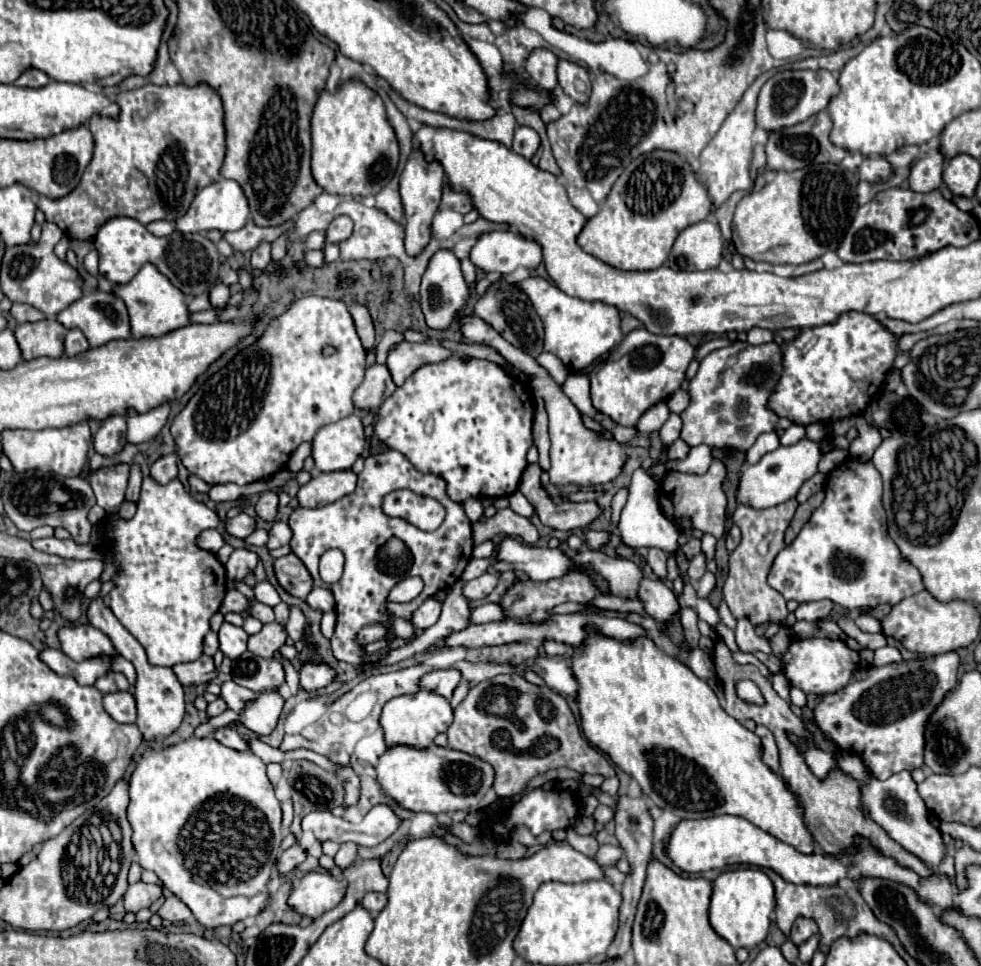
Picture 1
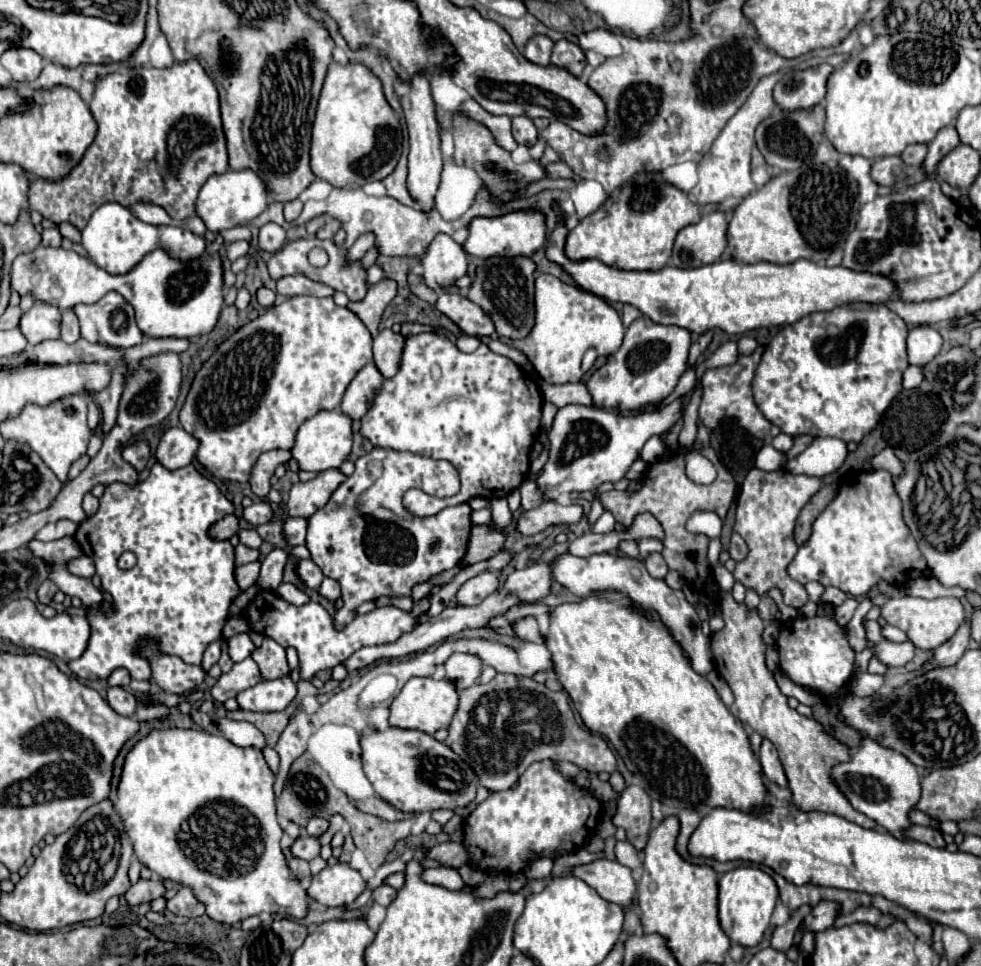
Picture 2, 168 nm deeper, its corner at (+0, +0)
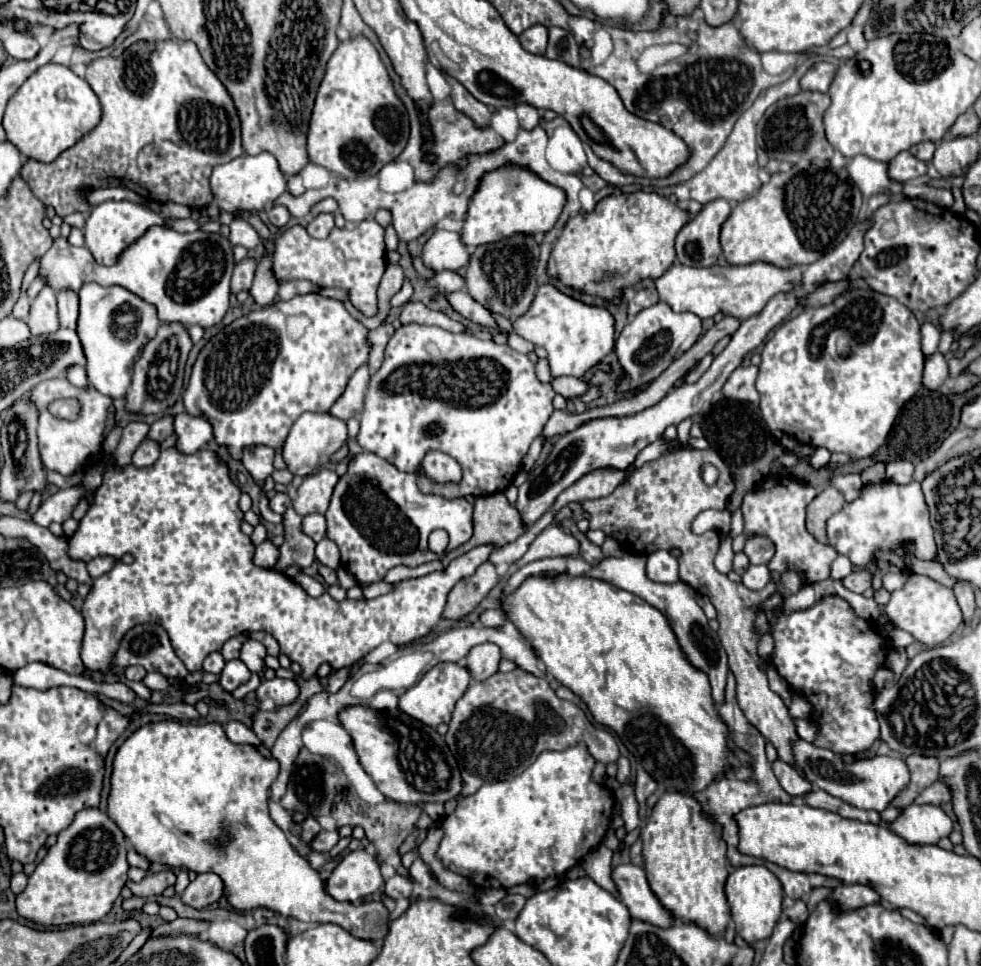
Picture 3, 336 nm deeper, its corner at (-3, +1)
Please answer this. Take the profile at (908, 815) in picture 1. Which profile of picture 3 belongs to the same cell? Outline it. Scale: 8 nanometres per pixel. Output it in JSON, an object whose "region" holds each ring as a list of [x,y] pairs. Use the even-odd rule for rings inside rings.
{"region":[[[797,740],[793,744],[793,752],[795,752],[795,762],[805,772],[811,784],[817,784],[821,790],[829,792],[835,798],[845,800],[855,808],[883,812],[891,804],[891,800],[895,800],[895,796],[899,796],[899,792],[907,788],[909,776],[911,776],[907,772],[907,764],[903,764],[899,756],[891,756],[891,754],[885,754],[885,756],[877,754],[873,758],[861,758],[847,764],[835,752],[827,748],[819,748],[805,740]]]}

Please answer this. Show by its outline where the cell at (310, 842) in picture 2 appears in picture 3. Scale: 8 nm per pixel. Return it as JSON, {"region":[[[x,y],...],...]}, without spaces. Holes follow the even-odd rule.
{"region":[[[333,830],[333,832],[319,832],[313,838],[313,842],[311,842],[311,850],[313,852],[329,852],[337,844],[337,840],[339,840],[337,830]]]}

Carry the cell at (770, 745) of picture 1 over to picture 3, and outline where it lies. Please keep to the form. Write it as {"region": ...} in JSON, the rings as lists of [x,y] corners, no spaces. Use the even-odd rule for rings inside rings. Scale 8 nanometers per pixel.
{"region":[[[775,760],[775,762],[771,764],[771,768],[773,768],[779,784],[783,786],[783,790],[785,790],[789,796],[801,796],[801,794],[805,794],[805,792],[811,790],[811,784],[809,784],[805,778],[801,778],[787,762]]]}

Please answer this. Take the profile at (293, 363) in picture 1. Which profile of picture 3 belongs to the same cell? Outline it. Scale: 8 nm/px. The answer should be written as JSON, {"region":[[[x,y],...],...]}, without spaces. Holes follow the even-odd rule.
{"region":[[[303,294],[255,310],[231,322],[203,346],[183,394],[185,410],[195,416],[197,404],[199,414],[213,426],[217,446],[225,446],[233,460],[241,460],[243,448],[255,444],[277,450],[303,412],[329,412],[331,404],[343,394],[347,380],[367,362],[371,350],[367,332],[369,330],[345,310],[343,302],[321,294]]]}

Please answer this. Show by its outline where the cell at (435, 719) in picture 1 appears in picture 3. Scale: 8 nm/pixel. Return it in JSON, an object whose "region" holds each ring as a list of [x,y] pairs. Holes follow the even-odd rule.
{"region":[[[441,662],[433,666],[429,672],[425,672],[423,678],[415,686],[411,686],[403,696],[399,696],[399,708],[409,716],[415,716],[415,720],[423,720],[423,724],[433,728],[439,724],[449,724],[453,706],[463,696],[469,682],[471,682],[471,676],[467,668],[451,662]]]}

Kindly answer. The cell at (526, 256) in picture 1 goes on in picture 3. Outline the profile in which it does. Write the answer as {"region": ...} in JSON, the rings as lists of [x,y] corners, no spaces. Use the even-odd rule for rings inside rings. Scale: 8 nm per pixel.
{"region":[[[499,168],[483,176],[479,190],[471,198],[461,240],[467,246],[483,246],[499,242],[513,234],[545,234],[555,226],[563,204],[565,194],[561,188],[543,182],[539,176],[531,174],[525,168]]]}

